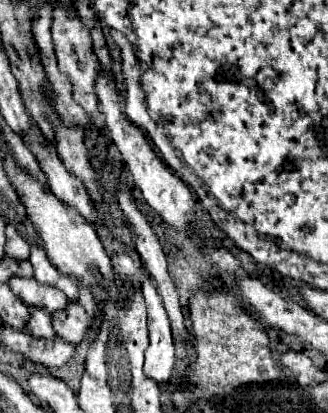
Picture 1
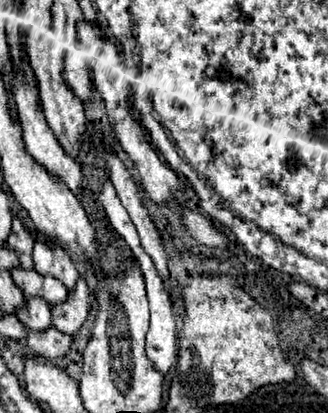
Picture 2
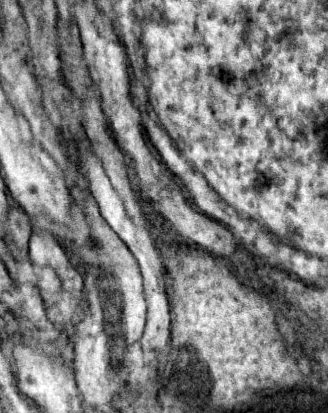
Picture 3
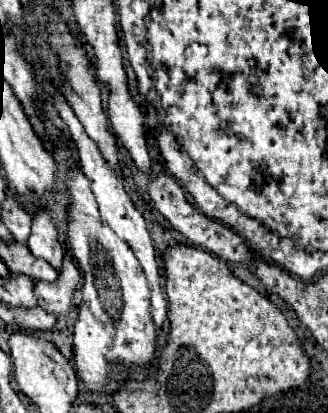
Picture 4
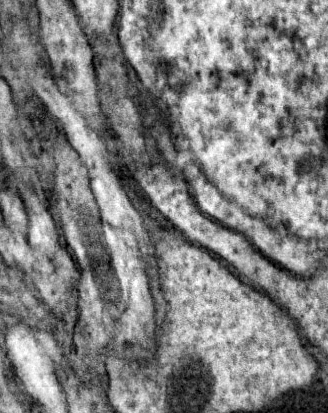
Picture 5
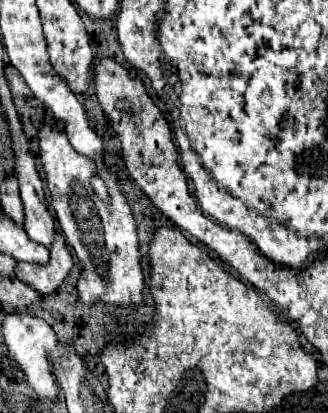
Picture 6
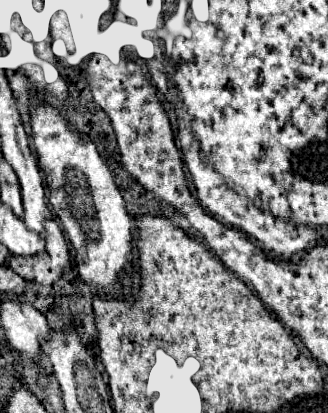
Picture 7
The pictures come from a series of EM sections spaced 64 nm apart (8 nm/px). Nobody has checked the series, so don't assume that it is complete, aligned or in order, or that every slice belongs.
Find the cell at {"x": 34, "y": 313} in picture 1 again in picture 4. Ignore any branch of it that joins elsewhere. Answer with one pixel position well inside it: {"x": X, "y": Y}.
{"x": 18, "y": 290}

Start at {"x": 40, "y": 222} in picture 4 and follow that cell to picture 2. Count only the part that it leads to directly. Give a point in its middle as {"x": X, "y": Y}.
{"x": 56, "y": 262}

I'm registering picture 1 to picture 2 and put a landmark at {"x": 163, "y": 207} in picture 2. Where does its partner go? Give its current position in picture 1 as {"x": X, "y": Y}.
{"x": 159, "y": 206}

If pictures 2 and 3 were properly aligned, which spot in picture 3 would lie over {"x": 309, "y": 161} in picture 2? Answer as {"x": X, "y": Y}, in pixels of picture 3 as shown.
{"x": 305, "y": 160}

